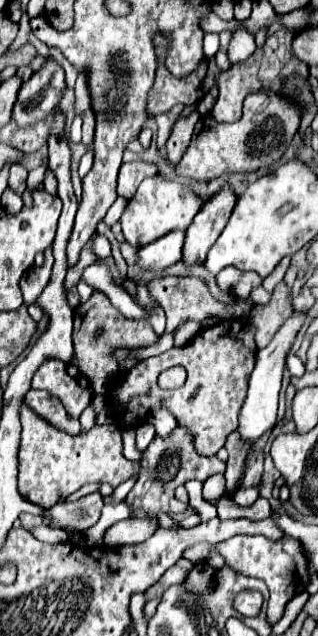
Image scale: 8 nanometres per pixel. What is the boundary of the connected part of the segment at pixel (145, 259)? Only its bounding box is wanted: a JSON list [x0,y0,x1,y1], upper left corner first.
[139,231,185,273]

